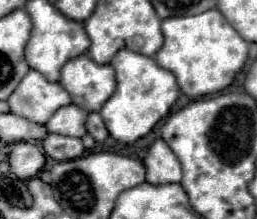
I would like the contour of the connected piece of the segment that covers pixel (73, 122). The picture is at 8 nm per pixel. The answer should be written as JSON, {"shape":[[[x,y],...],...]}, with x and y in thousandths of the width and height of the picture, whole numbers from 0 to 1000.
{"shape":[[[268,475],[268,484],[245,484],[230,493],[198,548],[183,548],[183,584],[191,603],[222,603],[222,612],[245,612],[245,621],[331,621],[339,594],[331,594],[331,548],[339,548],[346,511],[300,475]]]}

